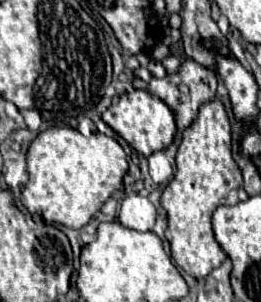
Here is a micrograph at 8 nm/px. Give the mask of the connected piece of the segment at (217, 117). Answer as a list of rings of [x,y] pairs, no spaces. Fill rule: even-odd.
[[[208,101],[198,109],[194,123],[184,129],[176,153],[176,173],[162,191],[172,257],[188,275],[202,279],[226,259],[226,253],[214,239],[212,213],[218,205],[236,205],[240,187],[242,171],[232,157],[232,127],[228,113],[220,101]]]

